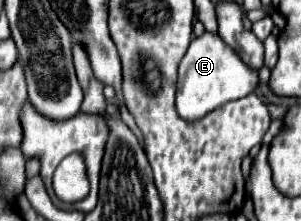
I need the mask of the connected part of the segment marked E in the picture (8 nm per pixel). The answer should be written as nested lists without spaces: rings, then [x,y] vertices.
[[[205,32],[199,38],[193,38],[187,54],[179,64],[177,78],[177,112],[185,120],[197,120],[215,108],[239,100],[251,94],[259,84],[259,72],[251,70],[217,34]]]

